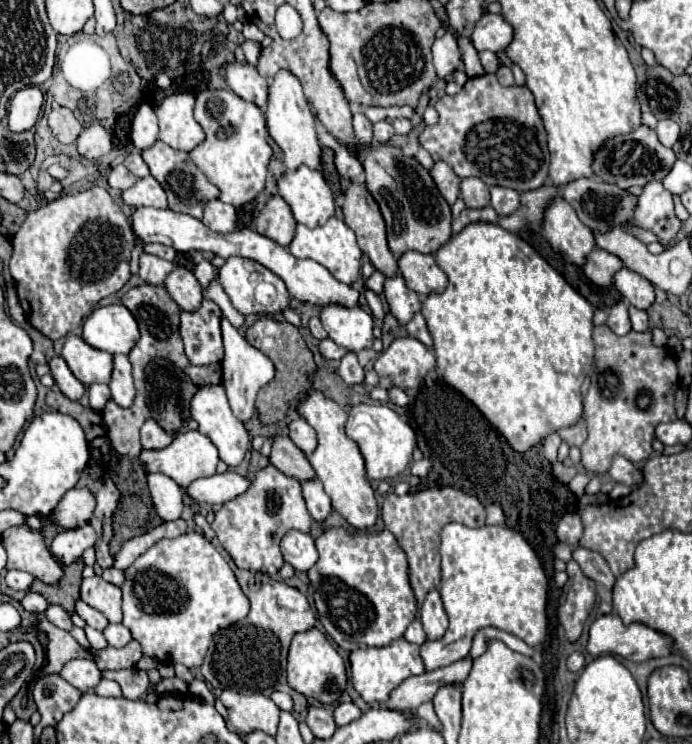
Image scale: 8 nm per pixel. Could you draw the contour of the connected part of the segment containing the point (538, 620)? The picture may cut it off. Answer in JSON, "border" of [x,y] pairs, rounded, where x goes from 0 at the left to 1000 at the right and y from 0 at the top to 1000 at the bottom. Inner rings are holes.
{"border":[[[652,702],[637,715],[637,753],[640,753],[640,780],[634,785],[634,796],[640,788],[640,815],[649,828],[649,844],[640,858],[620,860],[608,868],[608,884],[617,901],[629,901],[637,895],[649,895],[666,884],[672,884],[681,874],[684,855],[704,841],[730,847],[736,852],[750,855],[764,868],[779,868],[790,852],[790,774],[788,766],[767,737],[767,731],[744,712],[730,707],[698,707],[698,710],[675,710],[660,702]]]}

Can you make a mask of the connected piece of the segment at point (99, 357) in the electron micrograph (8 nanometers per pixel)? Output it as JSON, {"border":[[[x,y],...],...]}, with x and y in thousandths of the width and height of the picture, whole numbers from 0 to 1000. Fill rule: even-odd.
{"border":[[[103,449],[97,452],[88,478],[94,481],[97,492],[108,503],[111,511],[117,511],[123,519],[134,513],[158,513],[160,495],[163,495],[163,478],[158,473],[140,470],[129,465],[117,452]]]}

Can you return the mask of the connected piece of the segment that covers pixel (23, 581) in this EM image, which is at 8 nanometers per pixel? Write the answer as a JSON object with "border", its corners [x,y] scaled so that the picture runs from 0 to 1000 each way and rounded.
{"border":[[[13,766],[10,774],[7,774],[7,782],[10,782],[13,790],[19,790],[19,793],[36,793],[36,796],[45,790],[48,780],[51,777],[42,769],[30,769],[30,766]]]}

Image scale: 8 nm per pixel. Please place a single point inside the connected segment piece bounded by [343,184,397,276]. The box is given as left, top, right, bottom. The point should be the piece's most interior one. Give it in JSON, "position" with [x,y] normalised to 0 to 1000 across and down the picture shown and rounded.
{"position":[523,289]}

